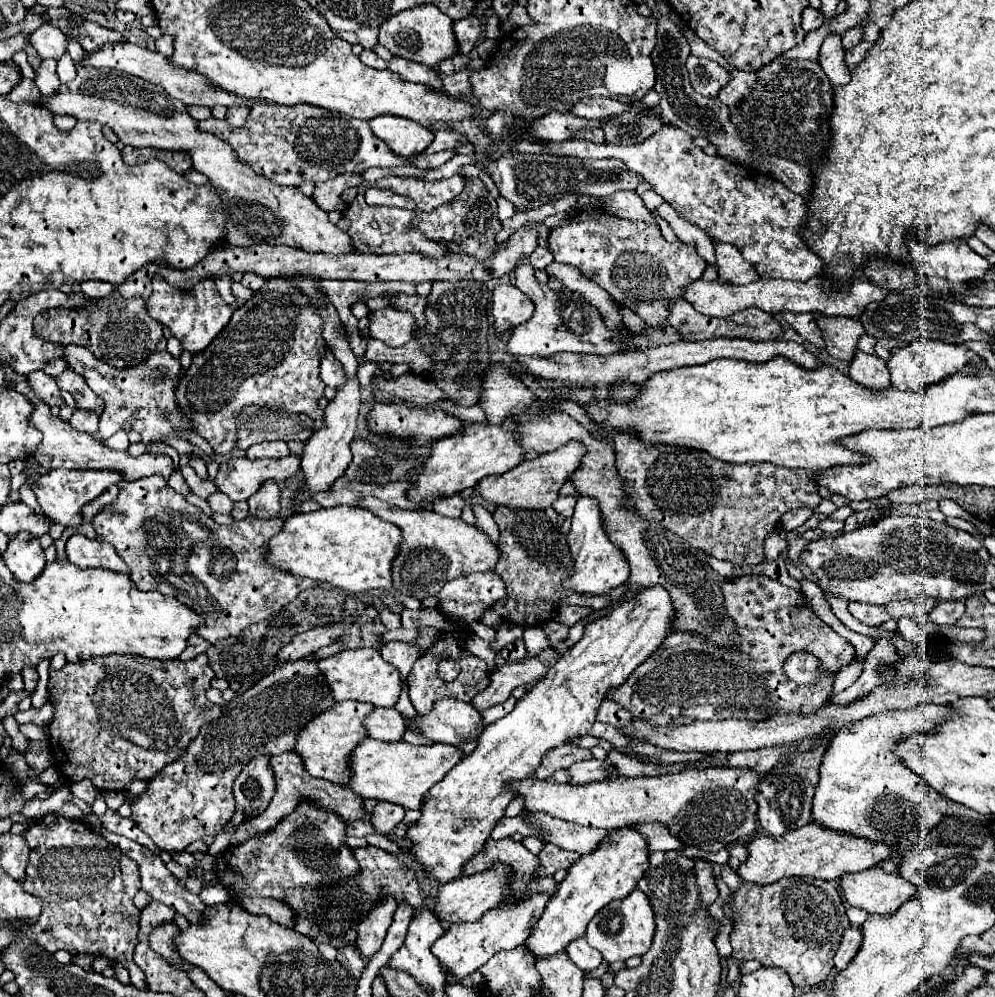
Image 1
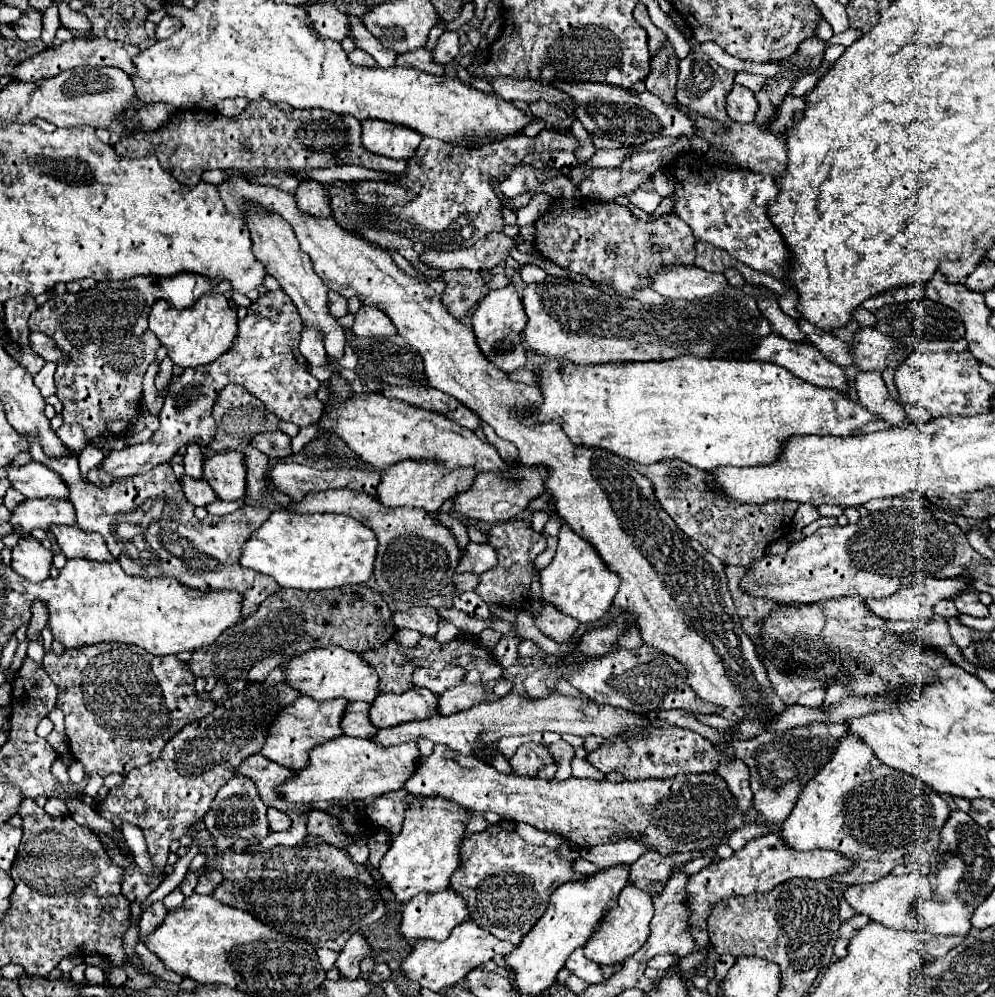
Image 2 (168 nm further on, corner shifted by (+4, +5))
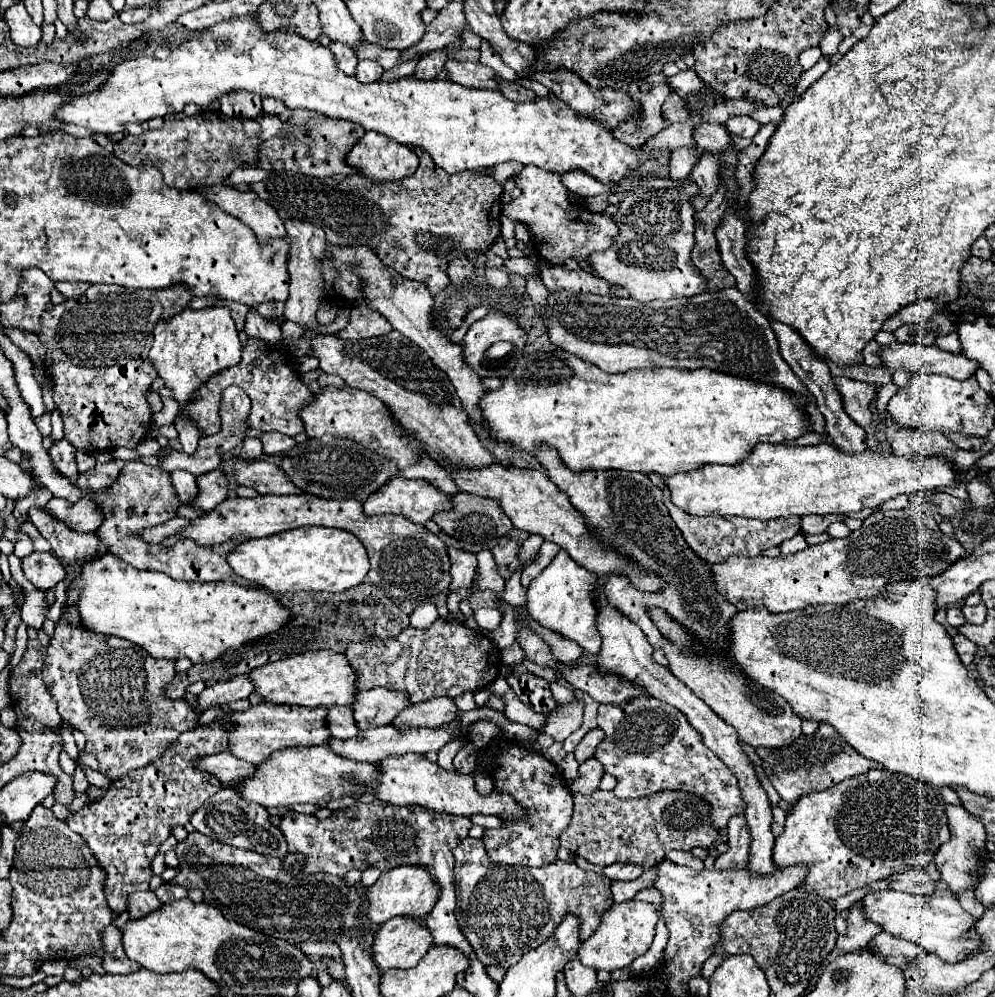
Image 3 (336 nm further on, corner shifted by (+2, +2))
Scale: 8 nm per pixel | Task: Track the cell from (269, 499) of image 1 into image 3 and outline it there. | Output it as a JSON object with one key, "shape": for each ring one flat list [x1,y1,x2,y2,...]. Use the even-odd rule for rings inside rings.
{"shape":[[254,437,244,439,240,457,242,457,244,461,262,461,264,453,262,453,262,443,260,443,260,439,254,439]]}

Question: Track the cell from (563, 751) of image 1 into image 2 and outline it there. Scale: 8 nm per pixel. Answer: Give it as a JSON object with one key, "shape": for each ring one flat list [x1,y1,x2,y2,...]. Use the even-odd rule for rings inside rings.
{"shape":[[528,742,528,744,522,744,516,754,510,758,510,766,512,766,512,774,516,776,530,776,530,778,536,778,538,770,546,764,554,762,552,756,548,754,546,746,544,744,534,744,534,742]]}

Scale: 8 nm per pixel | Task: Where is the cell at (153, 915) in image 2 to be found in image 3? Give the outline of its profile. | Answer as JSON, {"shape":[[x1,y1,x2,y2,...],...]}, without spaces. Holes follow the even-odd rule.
{"shape":[[144,891,144,893,136,893,128,897,128,913,132,919,142,919,144,915,150,915,152,911,160,909,162,903,158,901,158,897,154,895,154,891]]}

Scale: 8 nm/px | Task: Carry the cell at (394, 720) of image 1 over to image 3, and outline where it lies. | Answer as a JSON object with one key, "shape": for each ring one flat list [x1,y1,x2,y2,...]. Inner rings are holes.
{"shape":[[330,707,326,721,332,737,352,739,358,735,356,721,352,719,352,707]]}

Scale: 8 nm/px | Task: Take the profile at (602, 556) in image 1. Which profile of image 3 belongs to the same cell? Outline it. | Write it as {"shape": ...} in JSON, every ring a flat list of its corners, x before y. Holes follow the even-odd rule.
{"shape":[[560,549,558,555,552,559,552,563,530,583,528,587,528,613,544,627,562,633,564,637,576,641,586,653,584,655,596,655,600,651,602,639,596,627,598,609,596,609,596,587,598,587,598,575,586,571,582,565,572,561,572,557]]}

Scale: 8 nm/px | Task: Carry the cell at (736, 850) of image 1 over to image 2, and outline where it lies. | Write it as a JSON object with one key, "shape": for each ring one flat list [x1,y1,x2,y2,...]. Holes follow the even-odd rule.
{"shape":[[764,822,764,824,744,824,742,828,734,830,732,836,728,838,728,846,736,852,740,848,746,846,746,842,754,840,754,838,760,838,760,836,766,836,766,834,772,834,774,830]]}

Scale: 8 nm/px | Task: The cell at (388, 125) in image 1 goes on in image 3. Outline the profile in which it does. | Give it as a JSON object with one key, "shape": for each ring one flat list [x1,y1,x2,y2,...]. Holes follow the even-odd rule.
{"shape":[[366,131,346,161,376,181,396,181,412,175,418,167,418,155,412,147,374,131]]}

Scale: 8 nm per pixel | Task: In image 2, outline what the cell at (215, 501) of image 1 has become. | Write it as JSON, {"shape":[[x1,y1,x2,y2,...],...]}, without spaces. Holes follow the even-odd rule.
{"shape":[[182,474,180,484,182,484,182,492,184,492,186,500,192,502,194,506,208,506,210,502,216,500,214,490,206,484,206,480,194,480,192,476]]}

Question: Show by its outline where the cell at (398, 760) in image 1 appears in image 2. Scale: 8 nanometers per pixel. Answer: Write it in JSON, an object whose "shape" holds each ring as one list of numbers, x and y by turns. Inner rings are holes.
{"shape":[[340,736,310,748,308,766,296,770,290,780,278,786,278,796,288,802,308,804,314,800,366,800,392,790,402,790,402,784,414,772,414,762,420,758,416,744,400,744,398,748,378,748,372,740]]}

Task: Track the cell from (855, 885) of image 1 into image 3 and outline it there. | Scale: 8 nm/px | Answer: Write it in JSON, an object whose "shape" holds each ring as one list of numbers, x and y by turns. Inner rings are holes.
{"shape":[[884,889,884,891,870,891,862,899,864,915,878,923,884,931,892,933,894,937,918,943,926,953,938,955,942,961,956,963,978,947,978,937,974,935,974,917,964,911,954,895,946,893,932,893,928,901,922,901,918,895]]}

